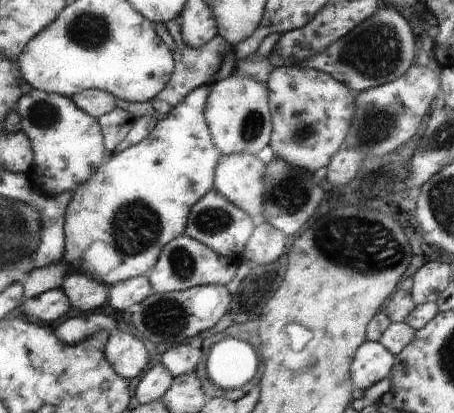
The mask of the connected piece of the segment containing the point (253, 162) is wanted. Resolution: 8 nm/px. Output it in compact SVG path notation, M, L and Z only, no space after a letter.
M221 155L215 175L215 189L227 195L237 207L249 211L257 223L265 221L265 167L257 155Z

